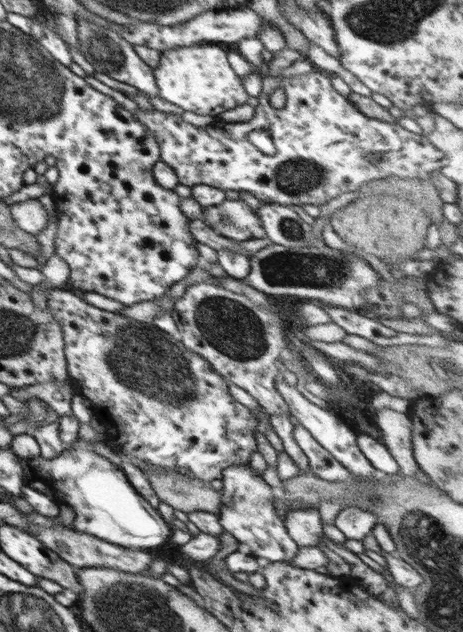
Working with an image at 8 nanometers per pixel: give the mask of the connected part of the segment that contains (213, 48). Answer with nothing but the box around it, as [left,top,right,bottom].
[153,44,248,117]

